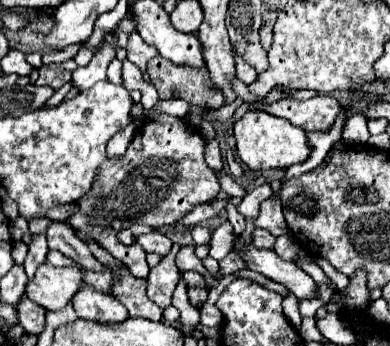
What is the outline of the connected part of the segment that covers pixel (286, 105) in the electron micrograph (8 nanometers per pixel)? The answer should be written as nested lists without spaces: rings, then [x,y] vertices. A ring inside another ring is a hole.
[[[328,94],[314,96],[304,102],[284,98],[260,108],[274,116],[292,120],[294,126],[300,126],[306,132],[330,132],[336,118],[344,112],[344,106],[334,96]]]

